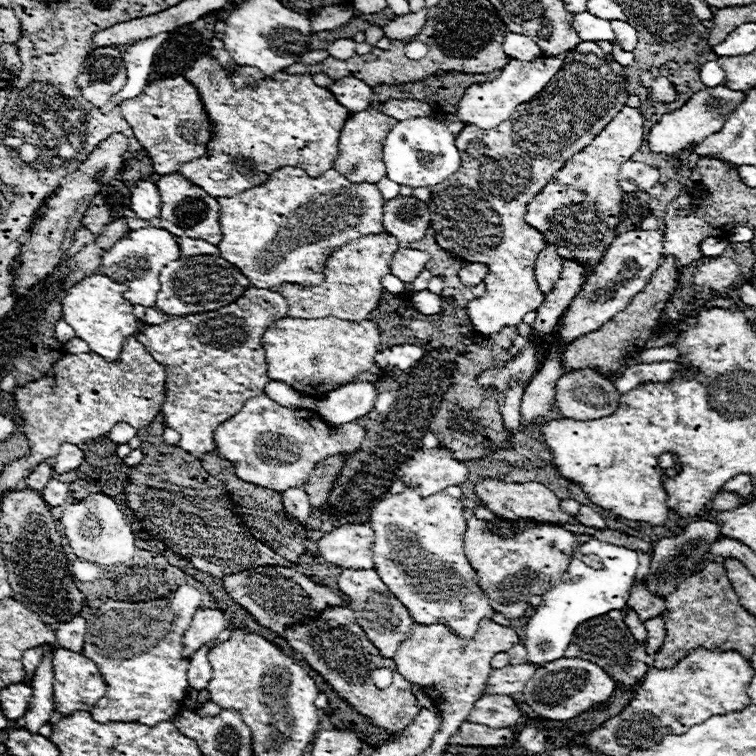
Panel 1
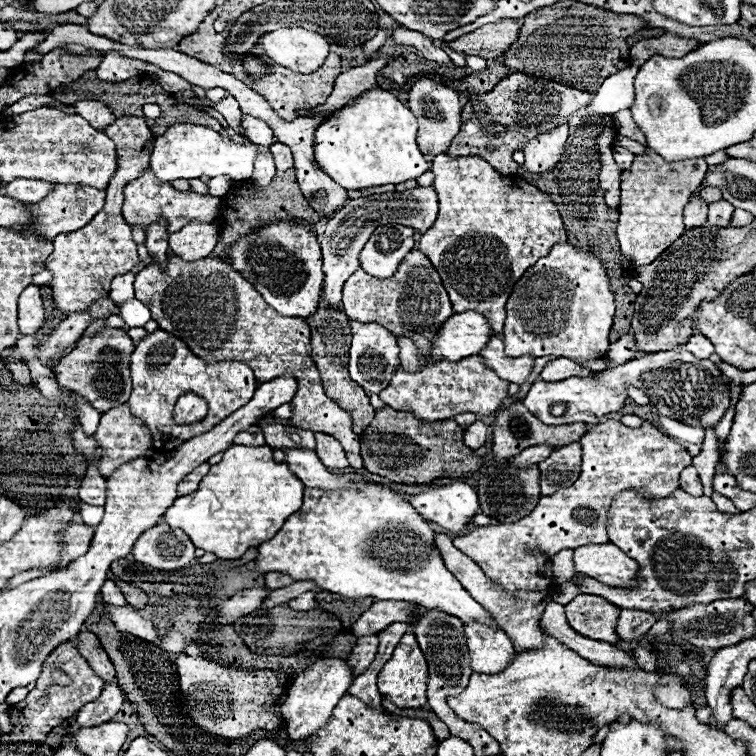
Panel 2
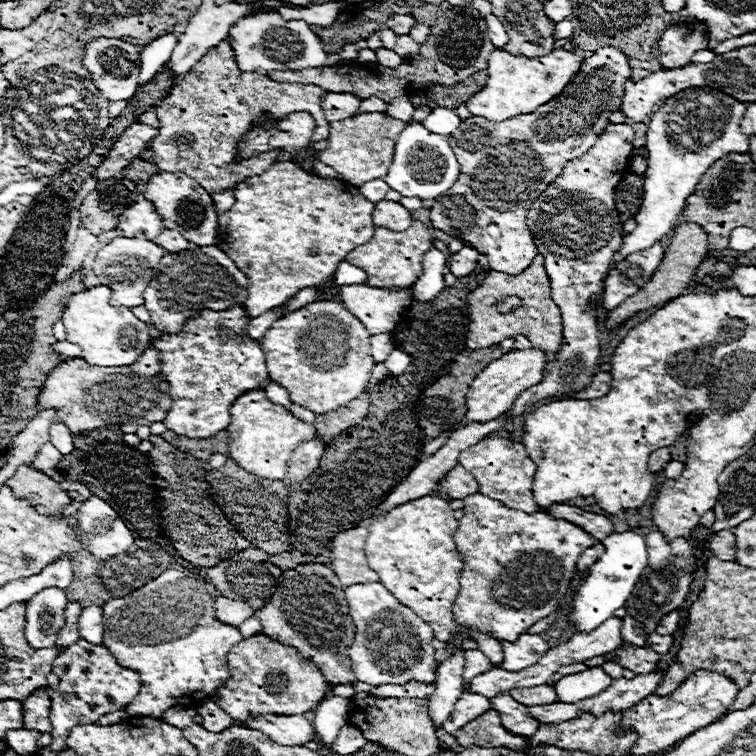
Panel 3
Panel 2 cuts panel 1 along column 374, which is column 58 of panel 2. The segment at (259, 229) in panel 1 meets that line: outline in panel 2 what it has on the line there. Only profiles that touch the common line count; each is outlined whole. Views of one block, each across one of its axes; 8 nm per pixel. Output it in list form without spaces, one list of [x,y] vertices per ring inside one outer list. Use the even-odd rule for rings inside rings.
[[[56,186],[44,200],[30,204],[34,220],[30,222],[30,226],[26,226],[26,230],[38,230],[44,240],[54,240],[60,232],[72,232],[86,226],[96,216],[96,212],[104,208],[104,200],[106,190],[92,186]]]

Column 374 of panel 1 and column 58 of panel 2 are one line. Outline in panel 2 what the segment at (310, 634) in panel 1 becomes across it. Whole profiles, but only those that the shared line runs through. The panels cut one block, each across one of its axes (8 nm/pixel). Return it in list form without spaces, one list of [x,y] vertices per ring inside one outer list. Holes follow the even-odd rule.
[[[64,642],[44,662],[44,670],[42,670],[42,674],[40,674],[40,678],[36,682],[36,688],[30,690],[28,698],[24,702],[18,702],[16,706],[10,708],[8,714],[10,714],[10,722],[12,722],[12,732],[10,734],[2,732],[2,742],[12,742],[12,744],[16,744],[16,742],[42,742],[46,738],[46,734],[50,734],[50,730],[54,726],[60,726],[64,720],[72,718],[84,704],[96,700],[102,694],[104,686],[106,686],[106,682],[92,672],[92,668],[88,666],[88,662],[80,656],[78,648],[74,648],[72,642]],[[54,668],[64,670],[72,678],[70,686],[52,686],[50,684],[50,674],[52,674]],[[44,692],[48,692],[50,700],[48,700],[48,704],[40,706],[38,698]]]

